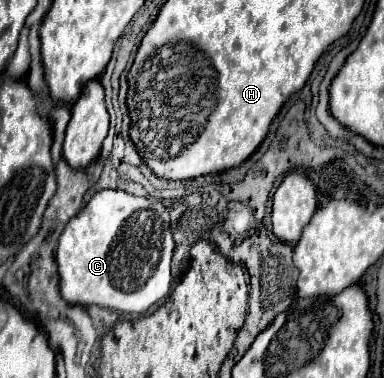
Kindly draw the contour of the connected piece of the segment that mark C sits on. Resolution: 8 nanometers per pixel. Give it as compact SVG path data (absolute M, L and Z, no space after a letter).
M101 190L87 202L81 212L77 212L77 216L67 222L59 236L55 260L61 276L61 296L69 304L101 306L117 312L143 314L169 294L173 248L175 242L171 236L169 212L159 200L133 196L123 190Z

